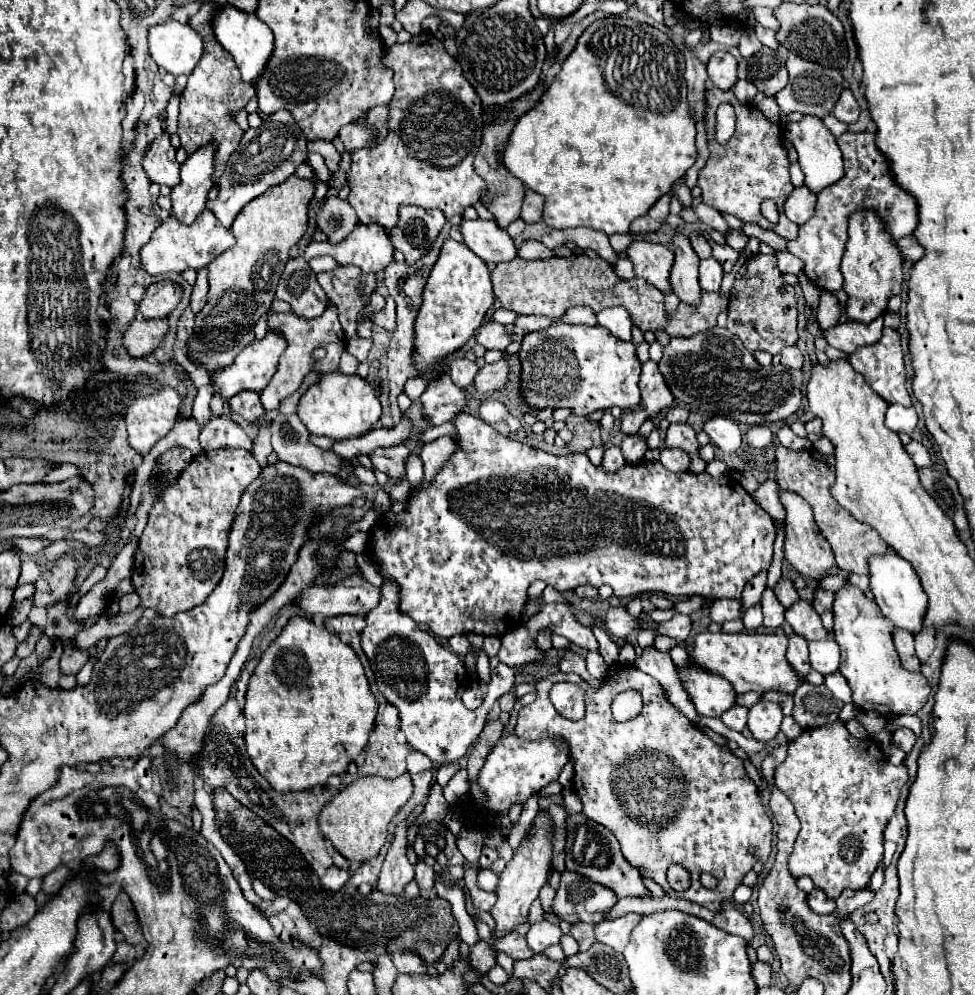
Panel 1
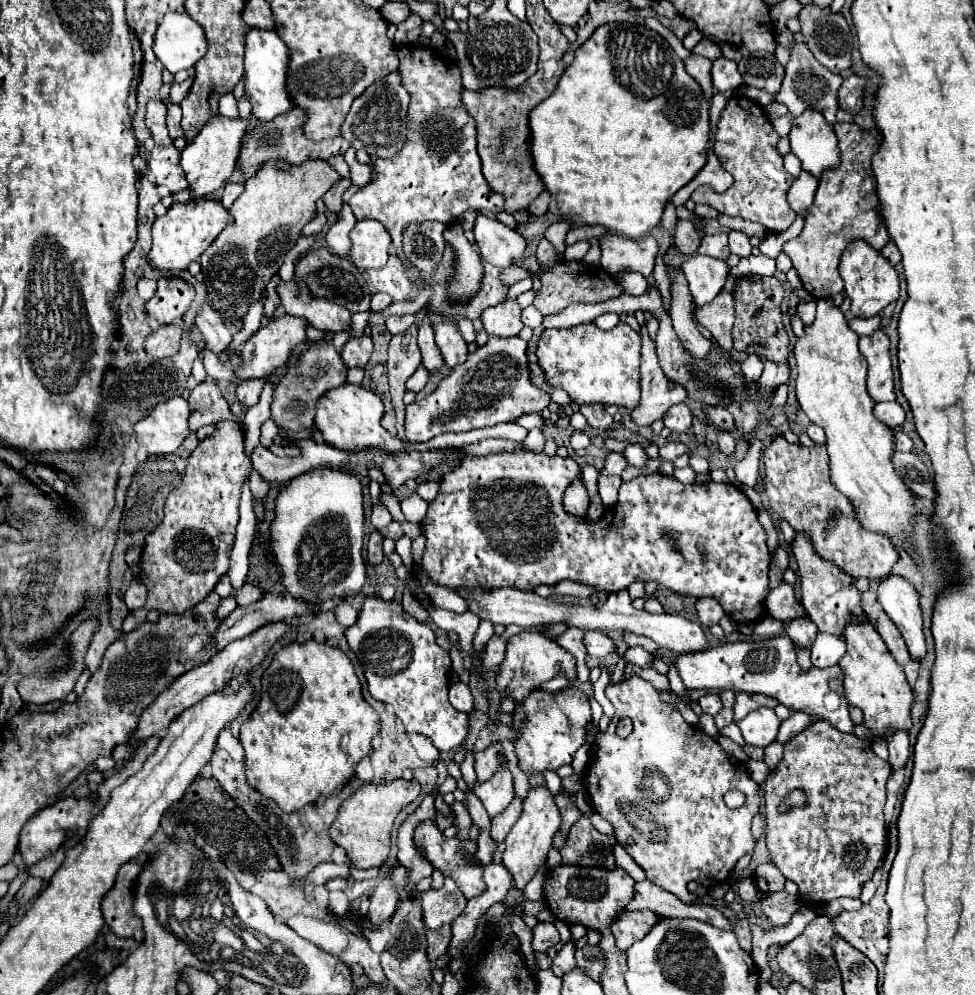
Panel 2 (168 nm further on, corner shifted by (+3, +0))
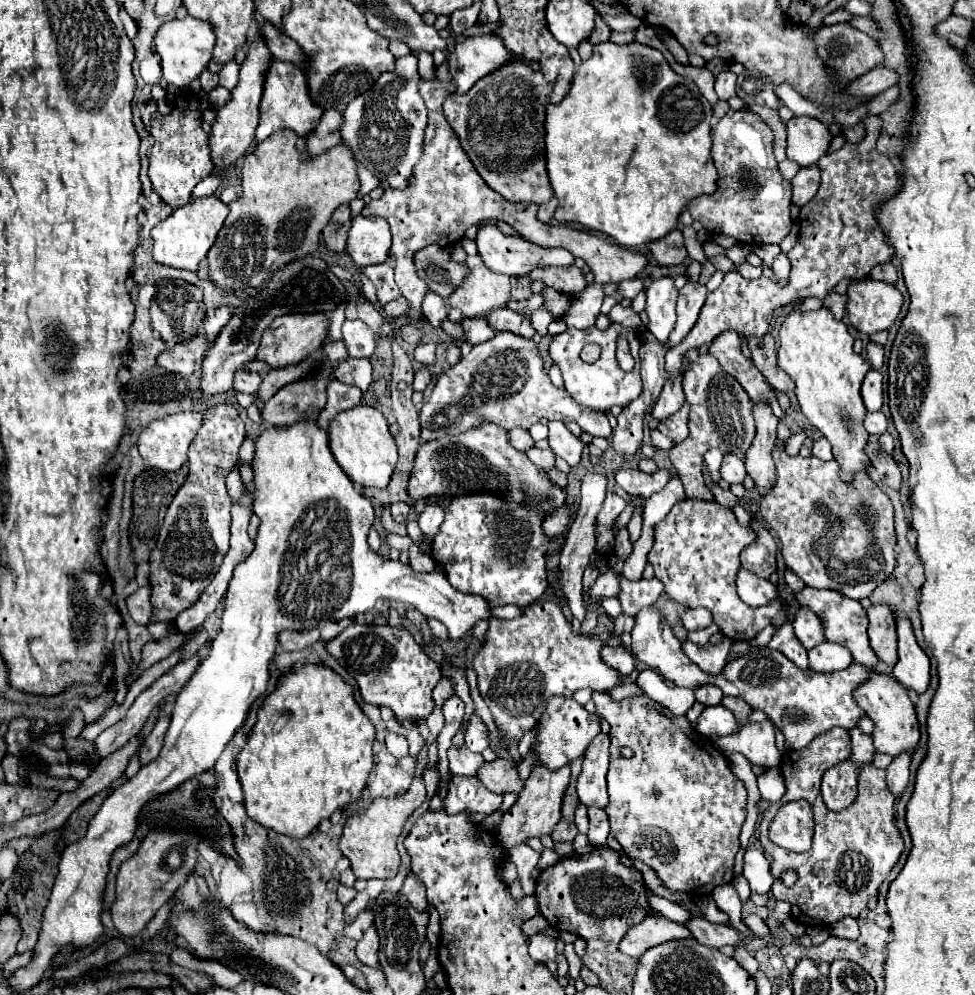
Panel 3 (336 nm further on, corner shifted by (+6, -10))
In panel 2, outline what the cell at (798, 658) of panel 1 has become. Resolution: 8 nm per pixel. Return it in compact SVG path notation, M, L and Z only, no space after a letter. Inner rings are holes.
M803 617L803 619L793 619L787 627L787 635L791 637L793 643L801 645L801 647L811 647L815 637L817 637L817 627L815 623L809 619L809 617Z

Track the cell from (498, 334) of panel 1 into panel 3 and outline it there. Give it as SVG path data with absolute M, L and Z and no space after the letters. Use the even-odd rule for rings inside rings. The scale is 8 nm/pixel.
M502 307L502 309L494 309L488 317L488 325L496 331L496 333L514 333L514 335L520 335L520 337L526 337L530 339L534 335L534 329L530 327L530 319L510 311L508 307Z

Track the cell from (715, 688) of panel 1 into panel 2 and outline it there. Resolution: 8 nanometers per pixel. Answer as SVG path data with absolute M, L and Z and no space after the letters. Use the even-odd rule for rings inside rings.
M715 693L709 695L709 697L701 697L699 705L701 705L703 713L709 713L709 715L717 715L723 709L723 703L721 703L719 695L715 695Z

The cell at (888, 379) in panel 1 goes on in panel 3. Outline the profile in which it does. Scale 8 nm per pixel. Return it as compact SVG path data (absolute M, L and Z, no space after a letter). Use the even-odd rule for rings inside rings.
M870 369L862 383L862 399L868 411L880 411L882 407L882 375Z

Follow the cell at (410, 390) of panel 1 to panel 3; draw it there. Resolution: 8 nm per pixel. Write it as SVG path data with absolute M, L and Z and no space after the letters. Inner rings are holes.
M418 369L416 373L414 373L414 391L424 391L426 387L428 387L428 383L430 383L430 373L428 373L428 369Z

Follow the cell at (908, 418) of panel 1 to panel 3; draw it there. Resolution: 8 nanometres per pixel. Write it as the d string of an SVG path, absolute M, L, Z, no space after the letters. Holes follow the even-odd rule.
M878 411L878 413L868 413L868 415L866 415L866 421L864 421L864 427L866 427L868 433L882 435L882 433L886 433L886 429L888 429L888 419L884 417L882 411Z

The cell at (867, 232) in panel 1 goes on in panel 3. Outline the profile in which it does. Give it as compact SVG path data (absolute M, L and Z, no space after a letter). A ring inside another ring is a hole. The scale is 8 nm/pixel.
M870 277L852 279L846 295L848 321L862 335L890 329L902 307L902 295L892 283Z

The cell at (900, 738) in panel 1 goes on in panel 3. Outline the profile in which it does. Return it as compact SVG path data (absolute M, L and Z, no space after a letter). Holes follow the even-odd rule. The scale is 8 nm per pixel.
M900 753L886 769L886 783L894 795L900 795L910 781L910 753Z

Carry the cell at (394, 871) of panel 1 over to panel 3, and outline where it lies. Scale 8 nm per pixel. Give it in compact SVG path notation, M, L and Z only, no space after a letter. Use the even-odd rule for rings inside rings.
M374 925L364 931L362 939L358 941L356 955L358 955L358 959L362 963L372 965L372 967L378 967L378 933L376 933L376 927Z

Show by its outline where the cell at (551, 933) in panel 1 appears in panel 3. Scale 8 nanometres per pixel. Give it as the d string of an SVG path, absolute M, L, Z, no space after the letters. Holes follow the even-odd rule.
M544 933L530 937L530 957L538 963L546 963L556 957L556 939Z

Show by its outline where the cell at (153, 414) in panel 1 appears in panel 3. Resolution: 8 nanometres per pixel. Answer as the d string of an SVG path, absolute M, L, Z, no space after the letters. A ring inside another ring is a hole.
M184 411L184 413L168 415L164 419L156 419L148 427L142 429L138 437L138 451L150 467L156 467L162 471L178 471L188 459L186 457L188 445L196 437L196 429L200 425L202 425L202 413L196 413L196 411Z

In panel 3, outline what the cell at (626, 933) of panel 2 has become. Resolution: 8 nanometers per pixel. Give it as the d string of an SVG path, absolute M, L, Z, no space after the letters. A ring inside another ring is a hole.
M662 915L656 917L644 917L642 923L632 925L628 933L620 941L620 951L628 957L640 957L646 949L672 941L672 939L684 939L690 937L688 929L684 925L674 923Z

